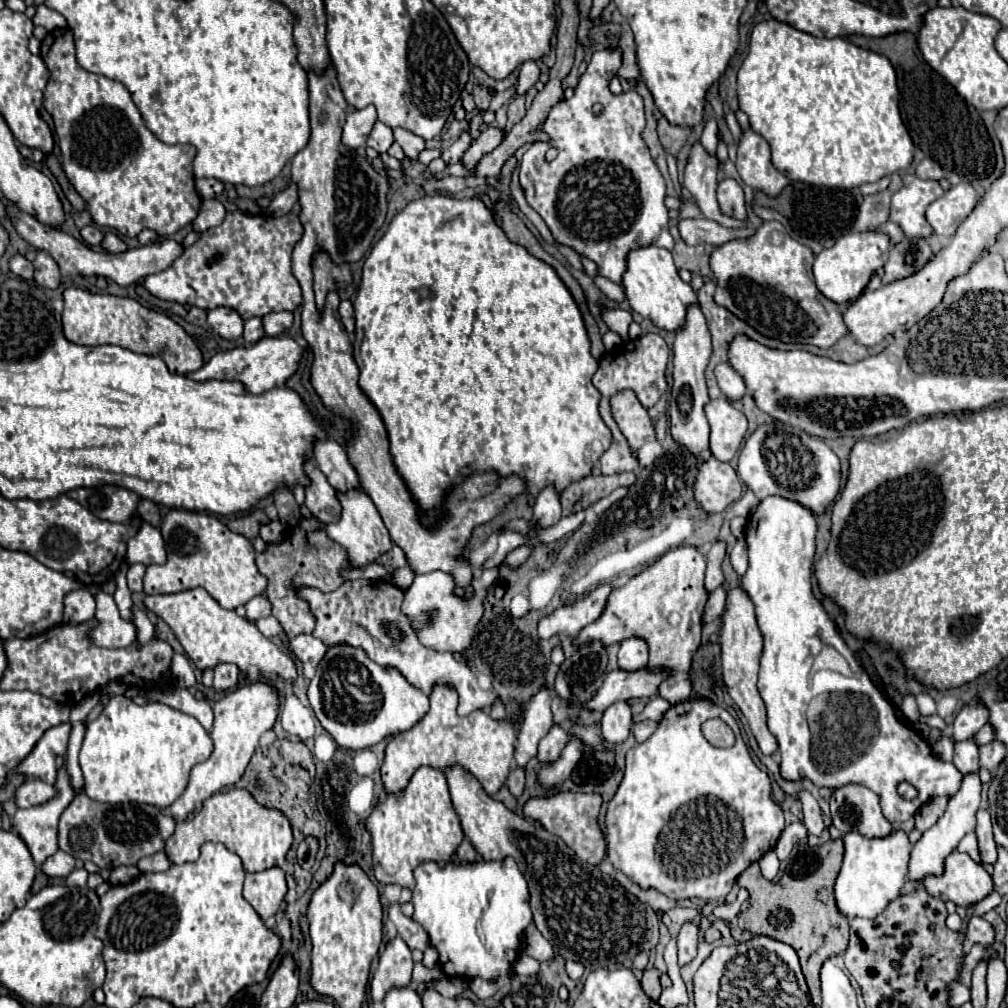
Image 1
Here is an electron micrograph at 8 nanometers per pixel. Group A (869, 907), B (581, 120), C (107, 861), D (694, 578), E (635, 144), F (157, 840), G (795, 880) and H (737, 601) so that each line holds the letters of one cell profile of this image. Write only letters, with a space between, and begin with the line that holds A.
A
B E
C F
D
G
H

